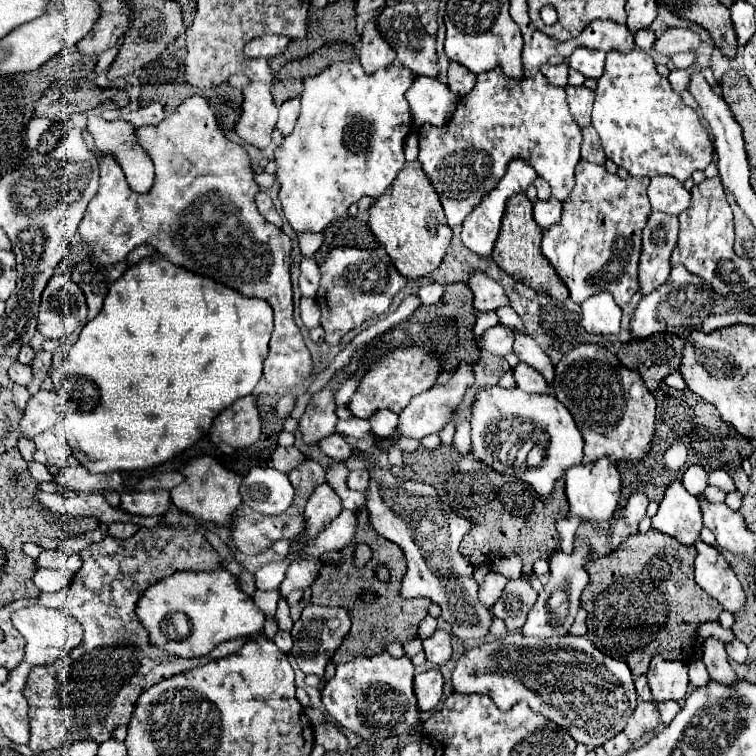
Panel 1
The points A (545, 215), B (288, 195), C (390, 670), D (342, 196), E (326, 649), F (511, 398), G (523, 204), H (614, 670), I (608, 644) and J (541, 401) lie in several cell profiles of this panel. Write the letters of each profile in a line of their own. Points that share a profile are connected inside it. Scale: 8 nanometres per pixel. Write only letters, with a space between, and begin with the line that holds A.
A
B D
C
E
F J
G
H
I

